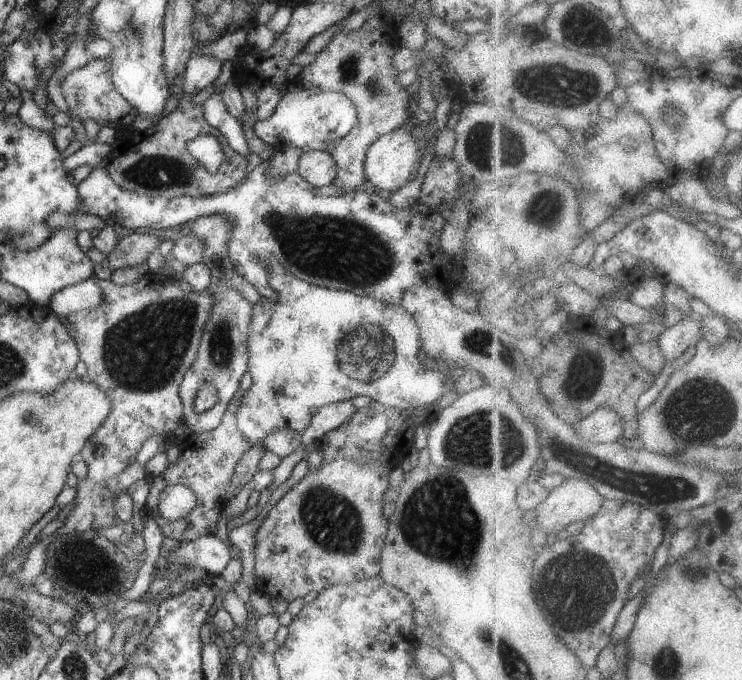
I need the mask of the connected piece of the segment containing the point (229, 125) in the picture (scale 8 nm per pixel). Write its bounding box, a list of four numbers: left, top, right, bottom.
[203,87,251,157]

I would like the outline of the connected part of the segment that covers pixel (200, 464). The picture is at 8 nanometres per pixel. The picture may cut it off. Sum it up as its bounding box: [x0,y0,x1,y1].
[142,397,252,543]

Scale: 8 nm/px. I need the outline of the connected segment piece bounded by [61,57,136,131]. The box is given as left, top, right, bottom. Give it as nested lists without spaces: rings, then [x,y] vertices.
[[[108,57],[91,59],[82,68],[73,70],[62,82],[61,91],[68,103],[68,116],[76,116],[81,122],[92,118],[101,127],[109,126],[119,130],[136,114],[133,106],[117,91],[112,80],[111,62]]]

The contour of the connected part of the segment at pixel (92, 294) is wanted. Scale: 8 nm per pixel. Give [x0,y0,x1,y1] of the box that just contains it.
[49,276,102,317]

